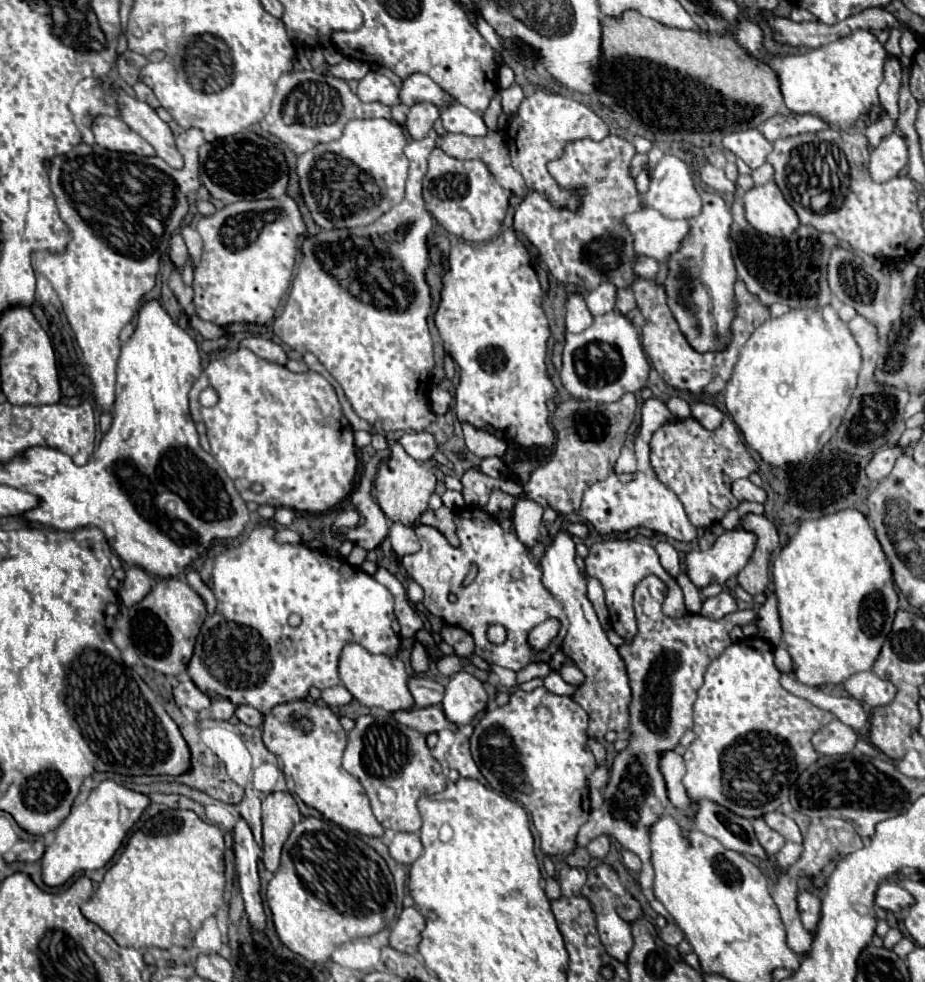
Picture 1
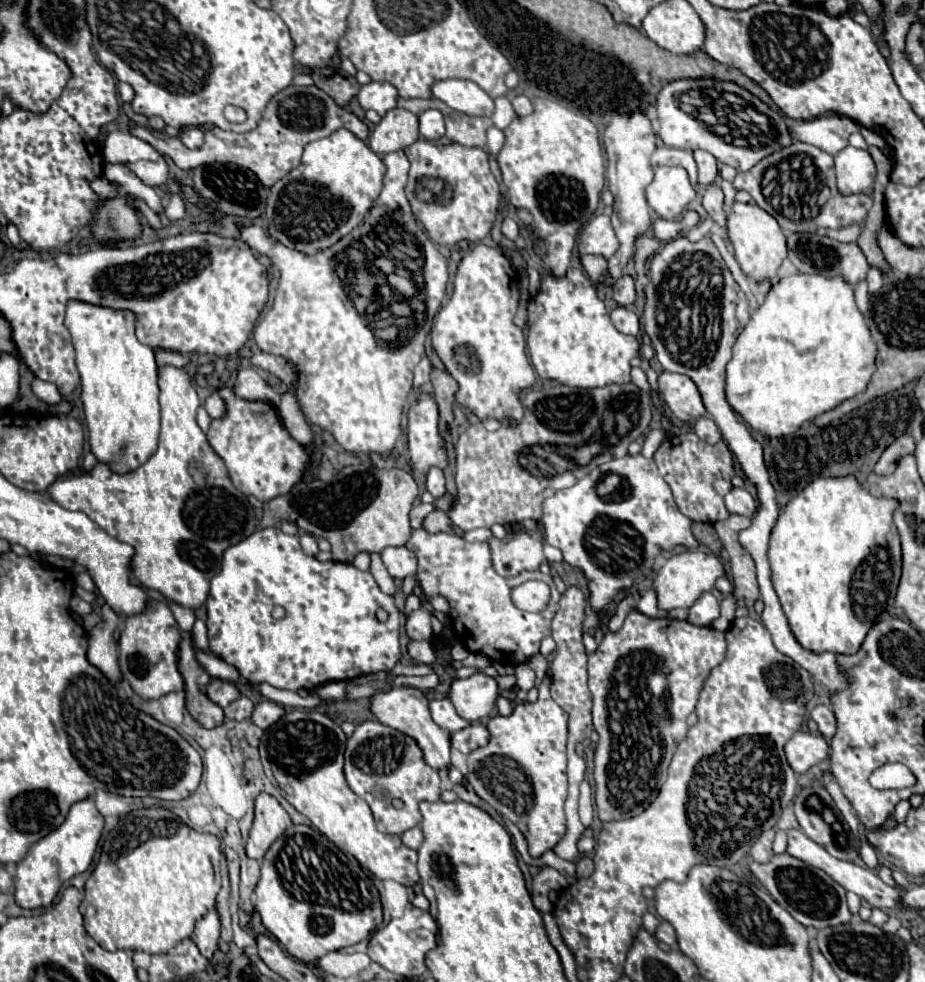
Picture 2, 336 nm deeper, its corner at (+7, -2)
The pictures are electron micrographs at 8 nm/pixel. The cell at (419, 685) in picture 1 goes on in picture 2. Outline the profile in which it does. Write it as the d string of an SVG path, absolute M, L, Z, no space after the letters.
M444 697L444 699L434 699L434 701L430 701L428 707L430 707L430 713L432 713L434 723L436 723L438 727L442 727L444 731L448 731L448 733L450 733L450 731L464 729L464 727L470 725L466 719L462 719L462 717L456 713L454 705L452 705L446 697Z

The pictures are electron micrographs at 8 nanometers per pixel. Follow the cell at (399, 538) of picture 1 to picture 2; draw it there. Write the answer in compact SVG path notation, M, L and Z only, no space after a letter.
M386 547L382 561L394 579L404 579L416 573L416 555L408 547Z

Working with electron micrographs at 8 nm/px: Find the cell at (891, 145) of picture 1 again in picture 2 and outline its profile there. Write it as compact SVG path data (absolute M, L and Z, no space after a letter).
M848 145L834 157L834 163L836 163L838 189L842 195L864 193L872 189L876 177L876 165L866 149Z

